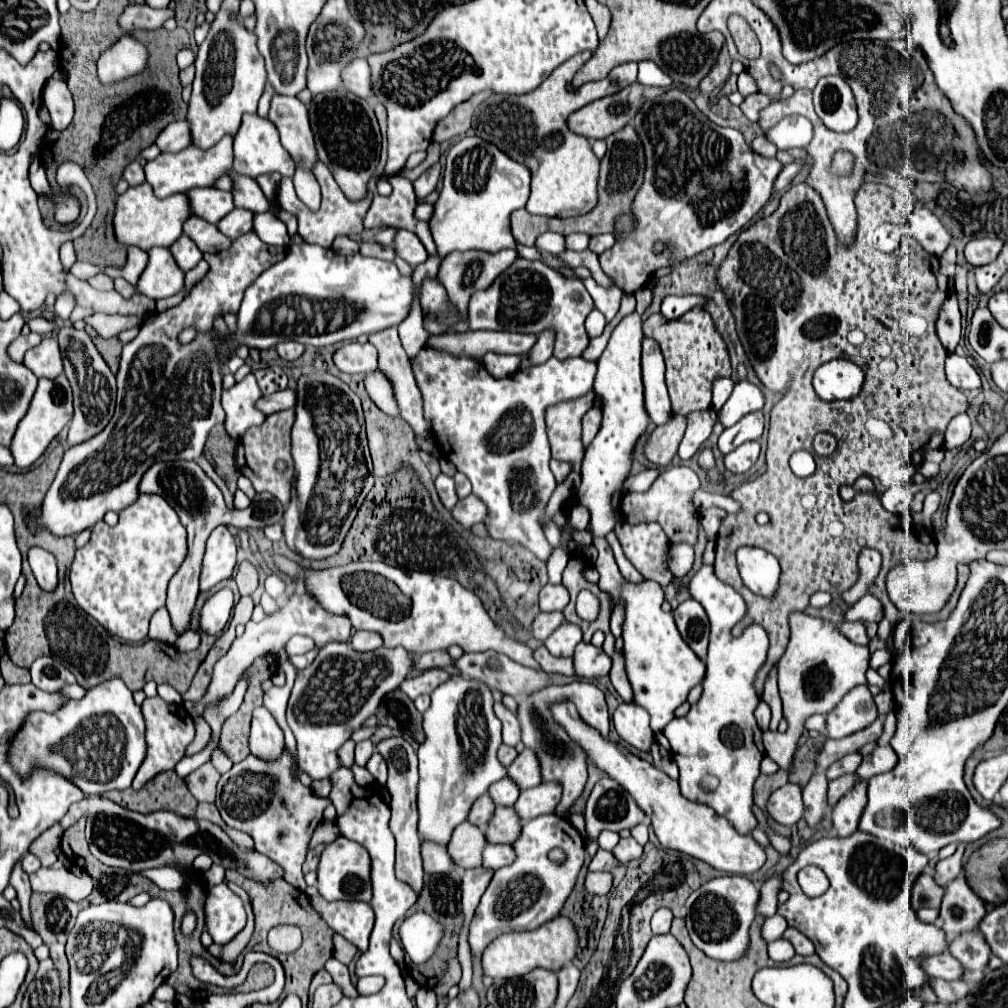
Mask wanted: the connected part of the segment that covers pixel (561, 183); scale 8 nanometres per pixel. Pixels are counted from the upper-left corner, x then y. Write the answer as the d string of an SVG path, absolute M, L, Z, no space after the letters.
M589 50L561 63L547 79L529 95L497 95L491 93L475 111L471 131L485 141L495 143L509 157L525 163L531 169L531 195L527 201L529 213L547 217L577 217L591 211L597 205L597 177L599 159L591 151L589 139L583 139L567 129L563 135L565 119L585 107L587 103L613 95L637 81L637 63L617 65L613 75L601 81L585 83L579 89L571 89L571 79L577 69L590 59Z

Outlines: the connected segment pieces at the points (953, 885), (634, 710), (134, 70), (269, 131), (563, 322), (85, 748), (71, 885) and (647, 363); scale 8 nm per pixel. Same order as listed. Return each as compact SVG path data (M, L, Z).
M963 877L947 883L939 911L947 941L953 941L957 935L977 929L985 913L985 903L971 891Z
M621 703L613 713L615 731L639 751L651 751L655 735L649 727L649 713L637 703Z
M123 35L97 61L101 83L115 83L141 73L147 67L147 49L129 35Z
M245 115L243 117L243 123L235 135L233 151L235 151L233 169L237 169L239 173L243 173L247 177L255 179L263 173L273 173L273 171L277 171L285 177L293 177L293 173L295 173L295 163L291 159L291 155L281 147L275 125L269 123L269 119L261 119L259 115Z
M517 259L495 279L489 289L473 293L469 301L469 323L471 329L517 331L533 335L551 329L555 333L553 355L565 361L569 357L579 357L587 349L589 335L583 323L593 309L593 299L583 287L581 279L565 279L561 273L541 261Z
M113 677L93 687L79 701L69 701L55 713L33 711L25 717L9 747L9 765L27 779L35 769L59 771L85 795L127 789L145 759L145 721L127 685Z
M41 867L37 873L31 875L31 887L33 887L33 891L59 893L61 897L69 897L71 901L81 901L91 893L93 881L89 875L83 877L83 881L81 881L67 869Z
M647 337L643 339L641 373L645 391L645 411L655 425L663 425L673 417L673 409L665 387L665 363L659 345Z

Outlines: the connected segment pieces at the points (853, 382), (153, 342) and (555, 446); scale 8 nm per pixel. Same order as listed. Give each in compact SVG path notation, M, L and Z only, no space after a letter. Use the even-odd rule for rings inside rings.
M834 359L815 371L812 383L821 399L849 399L859 395L863 373L847 359Z
M245 233L243 237L235 239L231 249L221 253L205 253L205 261L209 263L209 273L201 279L189 295L177 305L157 315L153 323L141 327L139 335L123 345L121 367L117 373L117 407L115 415L109 425L95 435L93 439L69 447L61 461L61 467L51 483L45 499L39 505L39 527L31 527L31 511L23 509L25 523L33 535L39 531L51 531L57 537L75 537L81 531L93 527L97 521L105 517L107 511L123 511L129 503L137 501L139 491L137 485L153 461L167 461L167 459L197 459L203 455L203 445L209 431L225 421L225 411L221 407L221 361L217 359L215 343L209 337L211 321L215 315L223 315L225 311L235 313L241 305L245 289L271 265L285 257L285 247L271 247L265 245L257 233ZM195 325L199 329L199 337L189 345L179 345L177 333L181 327Z
M595 393L583 395L581 399L555 403L545 411L547 437L551 443L553 459L573 463L573 471L581 471L583 447L579 441L579 419L593 407Z

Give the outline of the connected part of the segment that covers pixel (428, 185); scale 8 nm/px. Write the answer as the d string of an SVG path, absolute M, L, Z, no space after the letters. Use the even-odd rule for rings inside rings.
M435 163L435 165L429 167L419 179L413 181L417 199L423 199L423 197L427 197L431 191L435 191L437 181L439 181L439 175L441 175L441 167L439 167L439 163Z

